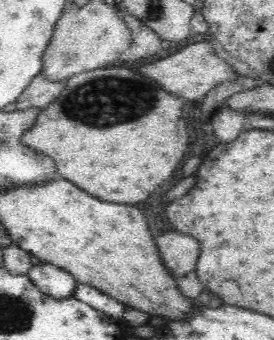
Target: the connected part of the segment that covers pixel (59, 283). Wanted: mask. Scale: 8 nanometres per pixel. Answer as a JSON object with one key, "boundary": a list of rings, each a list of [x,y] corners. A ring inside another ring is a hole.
{"boundary":[[[41,261],[41,264],[33,263],[28,269],[29,278],[45,295],[58,300],[73,298],[76,280],[66,270],[45,261]]]}

